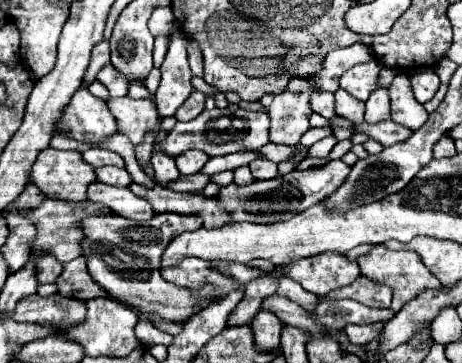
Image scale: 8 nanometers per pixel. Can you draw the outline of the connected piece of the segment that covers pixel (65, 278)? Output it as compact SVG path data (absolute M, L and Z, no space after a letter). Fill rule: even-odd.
M74 258L72 262L64 264L62 274L56 278L54 282L58 286L58 294L60 296L70 296L70 298L82 298L82 300L90 300L90 298L98 298L98 296L108 296L100 286L96 286L96 282L90 278L84 258Z

